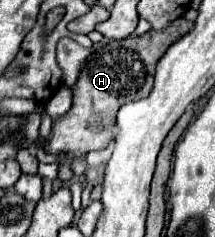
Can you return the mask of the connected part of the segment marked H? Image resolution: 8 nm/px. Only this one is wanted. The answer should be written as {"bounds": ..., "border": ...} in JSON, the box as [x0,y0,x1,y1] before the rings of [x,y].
{"bounds":[45,18,193,154],"border":[[[177,18],[167,30],[155,32],[149,30],[143,36],[129,36],[123,40],[115,40],[93,52],[85,62],[81,76],[73,88],[73,106],[71,110],[53,122],[53,136],[45,146],[47,152],[73,152],[73,154],[87,154],[91,150],[103,150],[115,138],[115,116],[123,104],[141,100],[149,96],[153,90],[153,76],[155,66],[163,58],[169,46],[181,40],[185,34],[193,30],[193,22],[185,18]]]}

